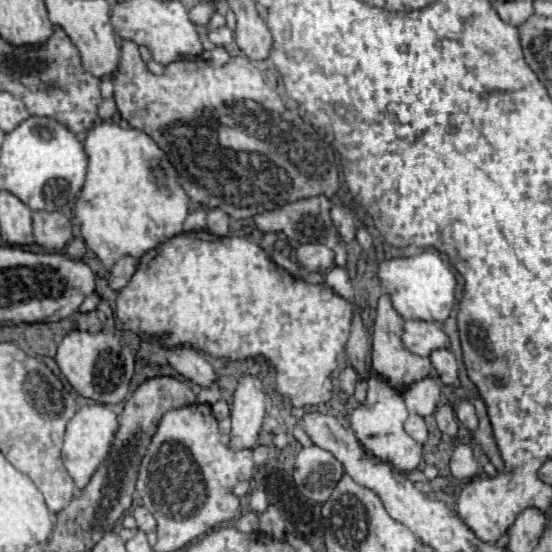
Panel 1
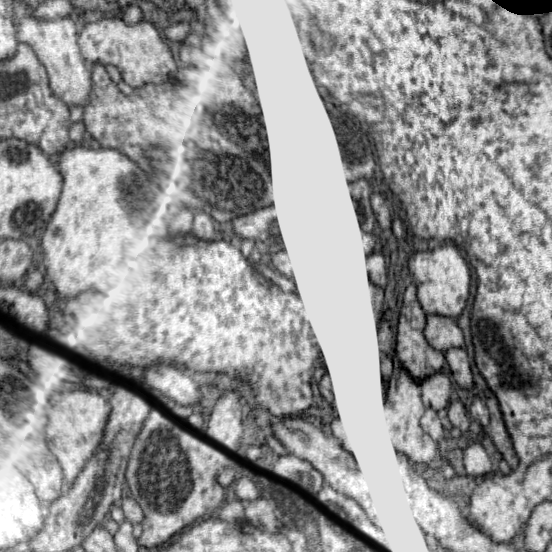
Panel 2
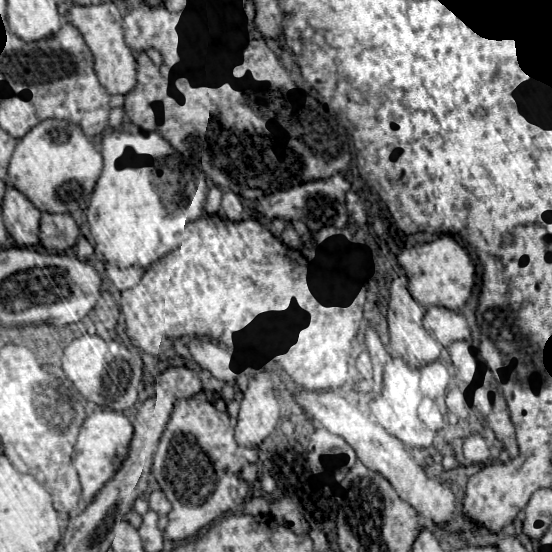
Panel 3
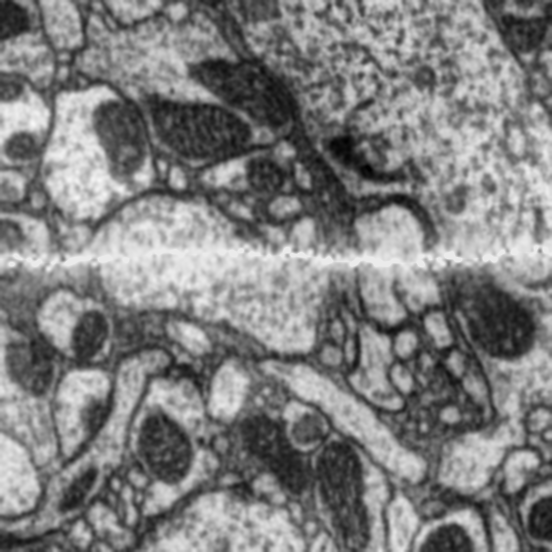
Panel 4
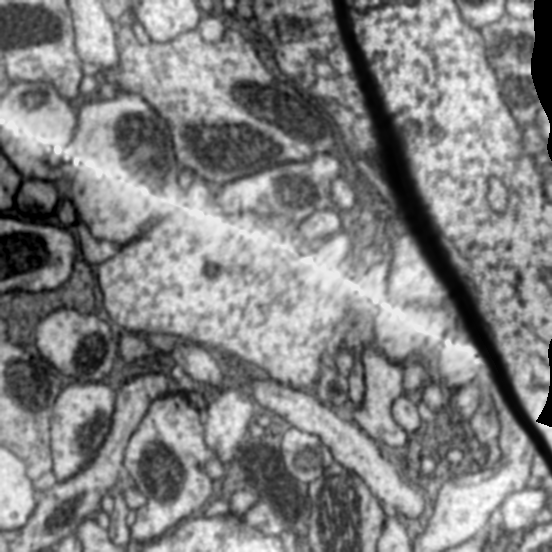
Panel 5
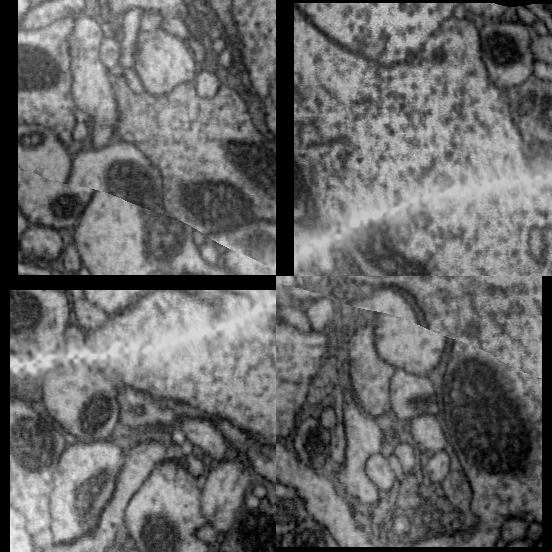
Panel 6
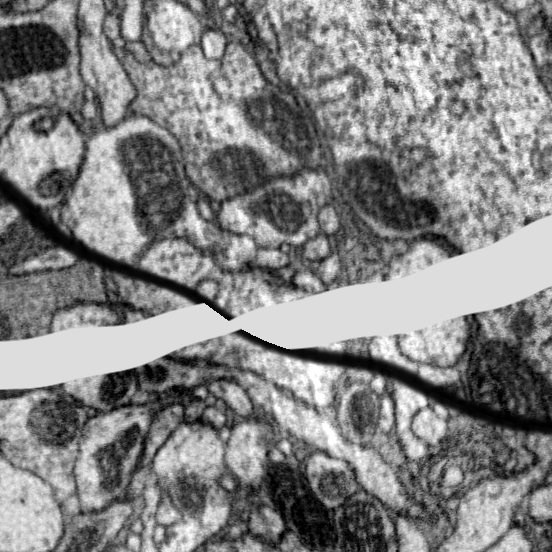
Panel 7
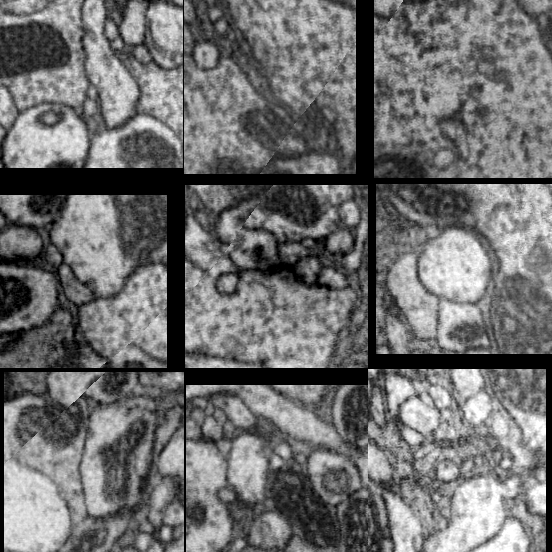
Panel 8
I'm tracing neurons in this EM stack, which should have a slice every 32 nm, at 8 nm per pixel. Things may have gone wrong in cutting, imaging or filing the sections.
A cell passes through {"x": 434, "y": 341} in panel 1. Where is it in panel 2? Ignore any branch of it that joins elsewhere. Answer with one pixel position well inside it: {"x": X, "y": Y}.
{"x": 441, "y": 333}

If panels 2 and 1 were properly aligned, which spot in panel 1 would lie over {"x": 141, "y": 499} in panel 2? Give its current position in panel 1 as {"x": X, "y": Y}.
{"x": 155, "y": 508}

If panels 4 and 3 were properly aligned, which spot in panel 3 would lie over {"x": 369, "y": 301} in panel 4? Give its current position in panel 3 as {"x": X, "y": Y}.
{"x": 400, "y": 335}

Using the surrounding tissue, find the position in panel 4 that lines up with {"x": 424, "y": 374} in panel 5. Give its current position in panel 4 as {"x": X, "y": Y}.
{"x": 415, "y": 339}

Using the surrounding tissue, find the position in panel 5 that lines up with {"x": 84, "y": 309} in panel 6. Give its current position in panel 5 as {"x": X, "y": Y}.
{"x": 89, "y": 245}

